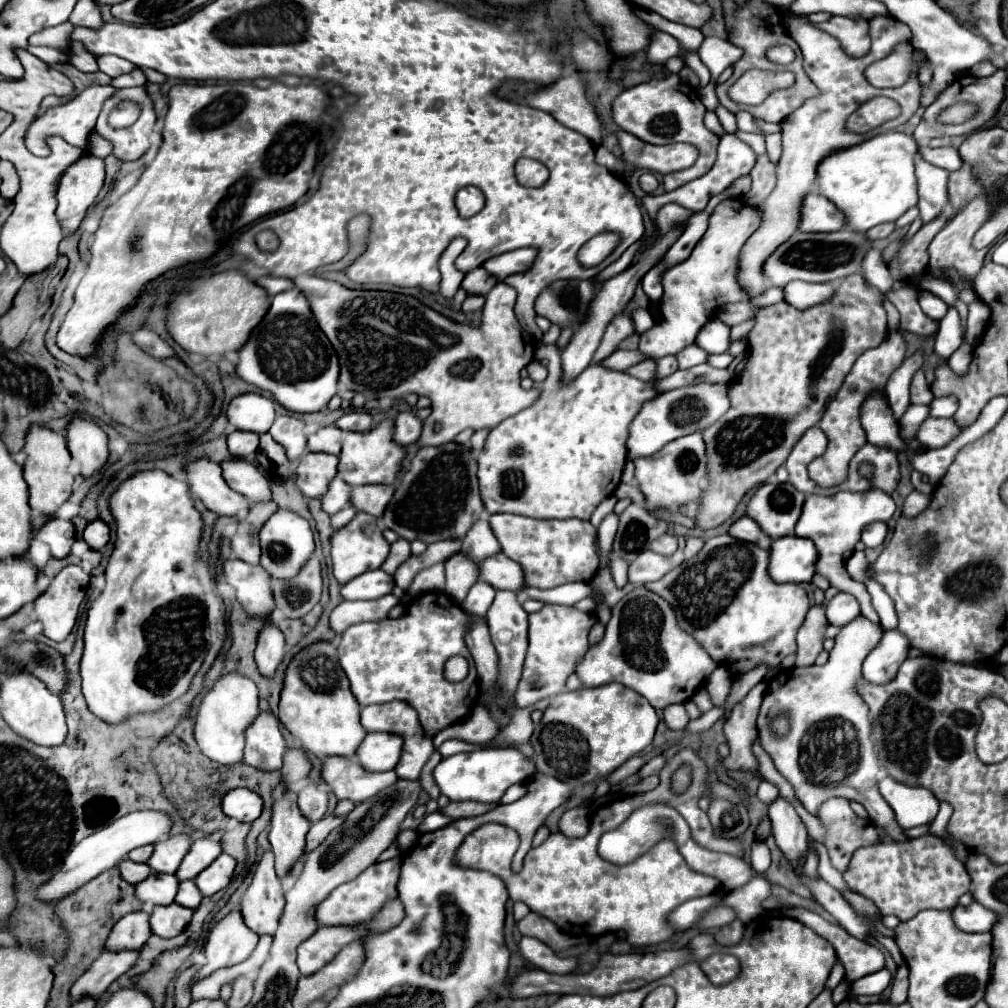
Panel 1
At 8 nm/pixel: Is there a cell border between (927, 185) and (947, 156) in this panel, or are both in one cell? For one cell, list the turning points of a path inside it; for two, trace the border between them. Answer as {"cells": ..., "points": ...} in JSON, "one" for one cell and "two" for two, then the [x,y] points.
{"cells":"two","points":[[918,155],[922,156],[926,161],[928,161],[928,163],[931,163],[936,167],[942,168],[943,170],[950,172]]}

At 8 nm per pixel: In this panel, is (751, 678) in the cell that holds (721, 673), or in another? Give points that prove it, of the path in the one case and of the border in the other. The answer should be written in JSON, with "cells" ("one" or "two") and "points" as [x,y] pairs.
{"cells":"two","points":[[724,707],[727,703],[735,676]]}

